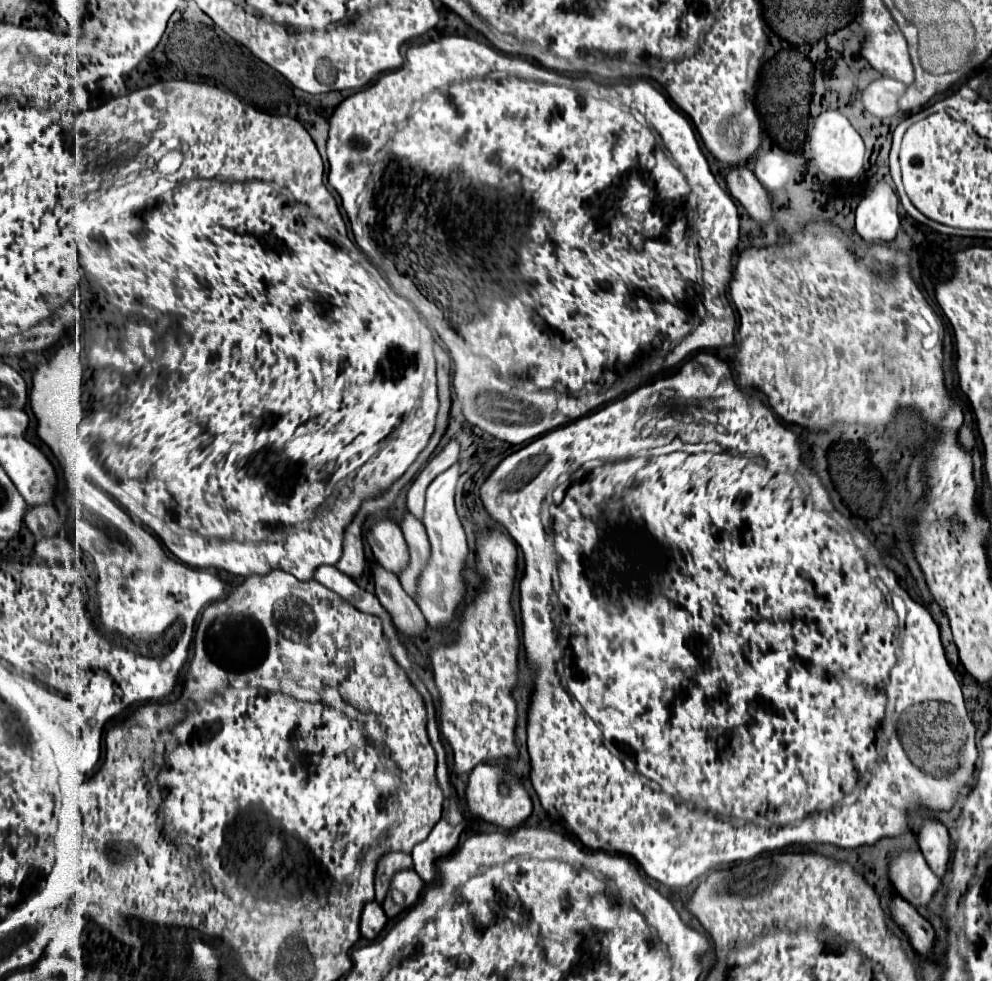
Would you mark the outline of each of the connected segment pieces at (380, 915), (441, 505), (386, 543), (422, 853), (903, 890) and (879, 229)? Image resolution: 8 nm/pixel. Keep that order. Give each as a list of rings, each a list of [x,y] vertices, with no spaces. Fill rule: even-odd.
[[[367,902],[361,914],[361,936],[367,940],[375,940],[383,930],[385,922],[387,922],[387,916],[383,908],[377,902]]]
[[[453,464],[451,470],[445,470],[441,476],[437,476],[431,482],[431,486],[427,488],[427,504],[425,504],[423,524],[427,528],[427,536],[431,542],[431,560],[419,580],[417,604],[431,628],[447,628],[453,622],[457,606],[461,604],[461,600],[467,594],[467,586],[463,580],[463,568],[465,568],[465,562],[469,556],[469,546],[467,546],[467,538],[465,538],[461,520],[455,512],[455,502],[453,502],[457,478],[459,478],[459,464]]]
[[[379,520],[371,534],[367,534],[367,542],[375,554],[375,560],[385,570],[399,576],[399,572],[409,564],[409,552],[403,538],[401,528],[391,520]]]
[[[441,818],[431,830],[431,834],[427,836],[427,840],[423,840],[413,848],[415,872],[427,884],[431,884],[437,878],[437,862],[453,852],[461,832],[463,832],[463,824],[451,826],[447,818]]]
[[[901,852],[889,862],[889,876],[897,894],[911,906],[927,906],[941,886],[921,852]]]
[[[879,182],[871,194],[867,194],[855,212],[855,230],[857,234],[869,242],[869,244],[879,244],[879,242],[893,242],[901,220],[897,214],[899,198],[895,190]]]

